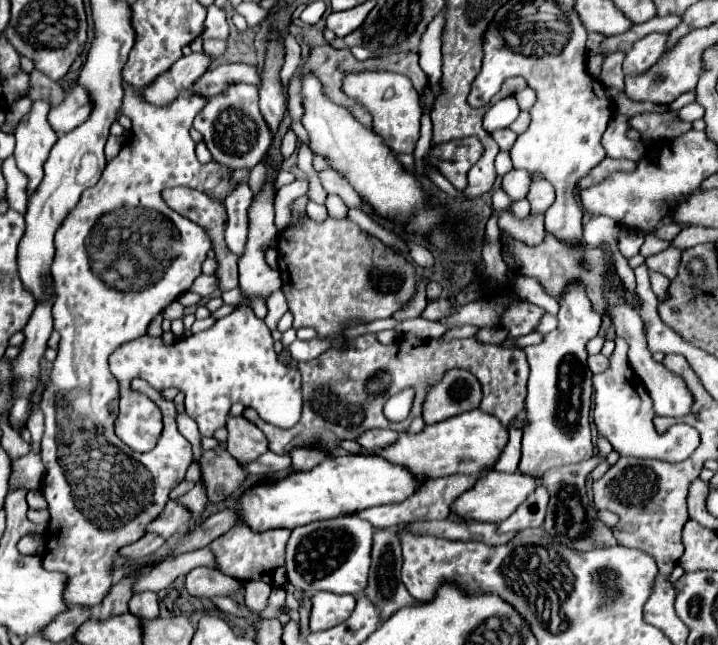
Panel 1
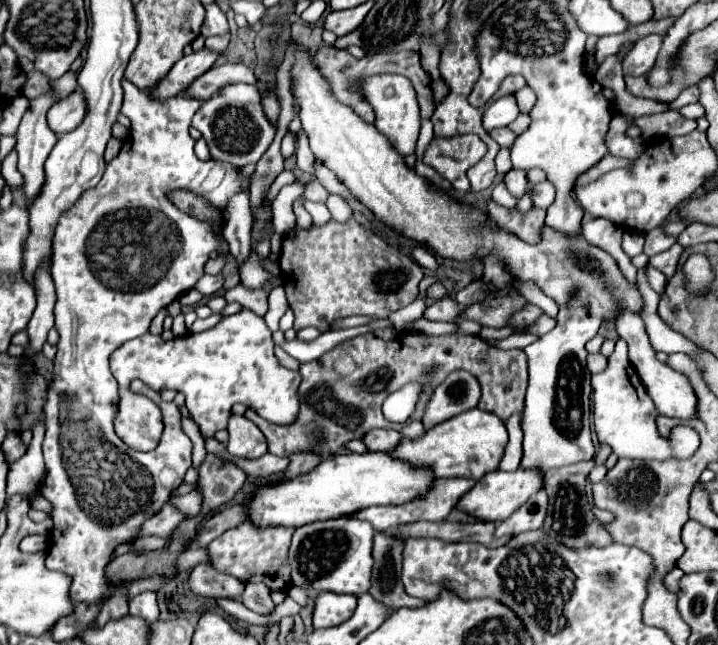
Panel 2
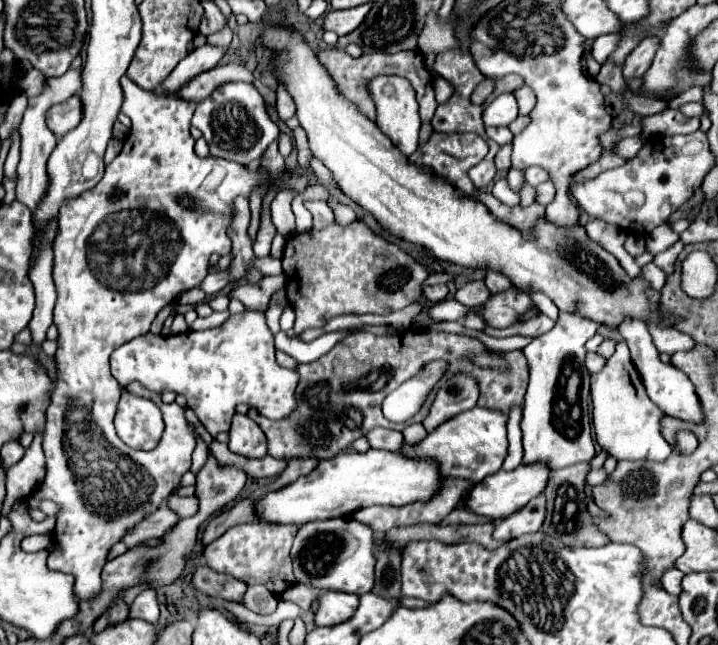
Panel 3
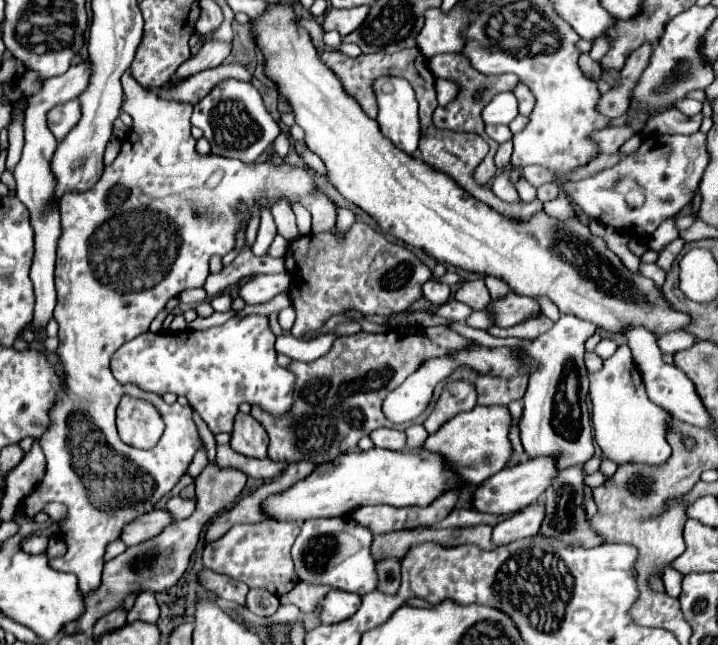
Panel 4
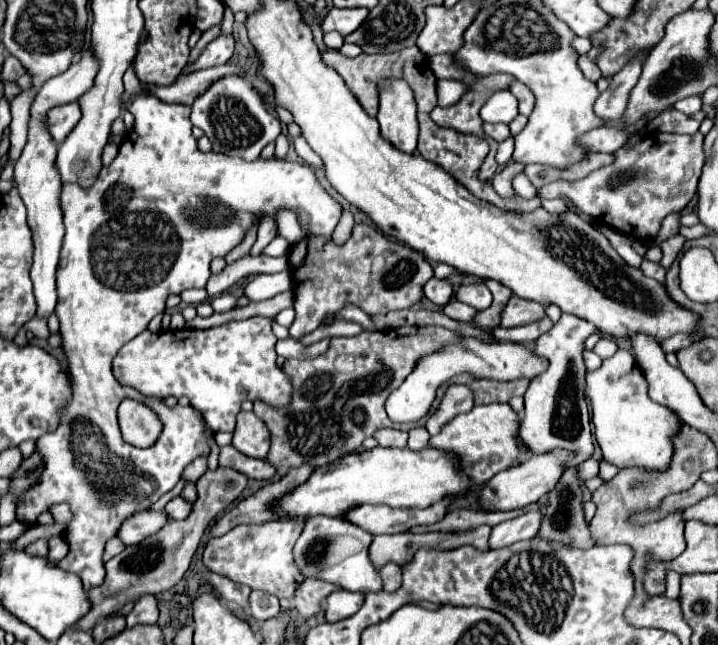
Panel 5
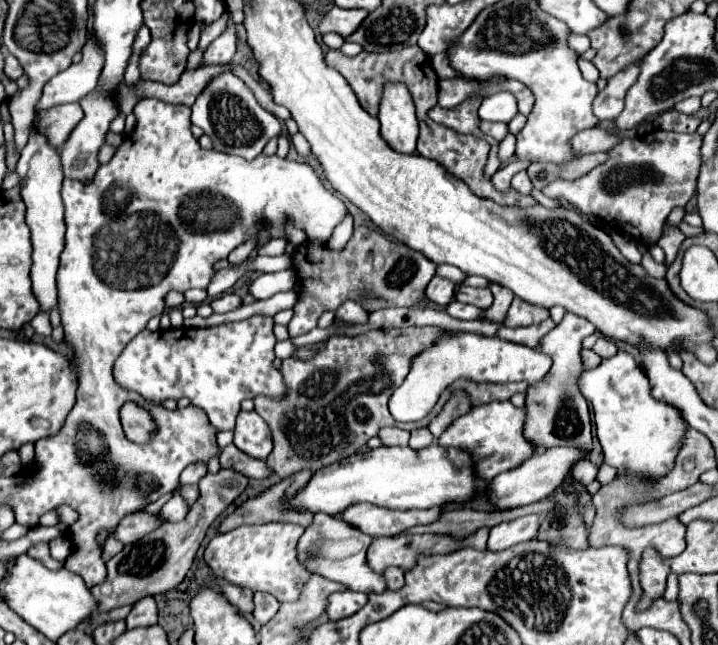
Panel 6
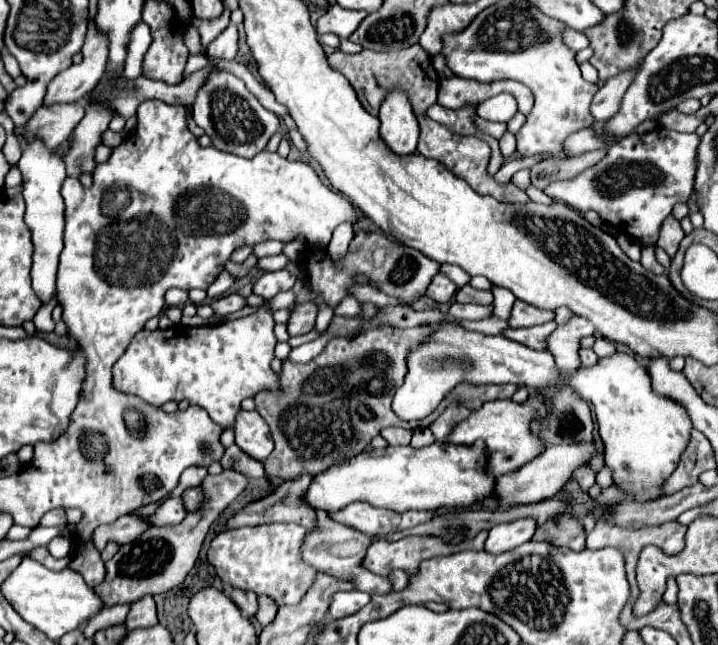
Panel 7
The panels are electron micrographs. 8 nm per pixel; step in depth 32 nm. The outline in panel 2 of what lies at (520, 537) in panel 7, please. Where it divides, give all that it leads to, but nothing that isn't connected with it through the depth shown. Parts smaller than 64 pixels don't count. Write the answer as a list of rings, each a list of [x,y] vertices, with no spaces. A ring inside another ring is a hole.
[[[540,490],[536,496],[532,496],[532,500],[528,500],[528,504],[518,508],[510,518],[506,518],[504,522],[498,522],[494,536],[496,538],[516,536],[522,532],[542,528],[542,522],[546,516],[546,504],[548,504],[548,496],[544,490]]]

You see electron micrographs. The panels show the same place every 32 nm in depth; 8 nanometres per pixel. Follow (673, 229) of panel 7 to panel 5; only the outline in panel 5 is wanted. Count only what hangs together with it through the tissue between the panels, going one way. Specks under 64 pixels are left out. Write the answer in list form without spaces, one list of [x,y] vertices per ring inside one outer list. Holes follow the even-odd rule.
[[[676,234],[676,236],[670,236],[668,240],[664,240],[664,242],[660,242],[660,248],[662,248],[662,252],[664,252],[664,258],[662,258],[662,266],[664,268],[670,268],[670,264],[676,260],[676,256],[678,256],[678,252],[682,250],[682,244],[684,244],[684,236],[682,234]]]

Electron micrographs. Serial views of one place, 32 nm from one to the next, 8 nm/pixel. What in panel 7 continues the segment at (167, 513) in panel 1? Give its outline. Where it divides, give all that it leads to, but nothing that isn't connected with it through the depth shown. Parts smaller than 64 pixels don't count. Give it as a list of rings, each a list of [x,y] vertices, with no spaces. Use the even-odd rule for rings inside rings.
[[[120,516],[112,524],[102,524],[94,530],[92,534],[92,544],[96,550],[104,550],[108,542],[116,544],[128,544],[128,540],[136,540],[144,532],[144,528],[150,528],[146,518],[136,518],[136,516]]]

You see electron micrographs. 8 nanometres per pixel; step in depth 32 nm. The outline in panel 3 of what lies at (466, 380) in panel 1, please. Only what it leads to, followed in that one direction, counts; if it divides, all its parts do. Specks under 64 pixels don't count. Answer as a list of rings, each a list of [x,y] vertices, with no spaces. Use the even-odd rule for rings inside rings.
[[[468,374],[452,376],[436,394],[436,400],[424,420],[428,432],[438,428],[452,416],[474,408],[478,402],[478,386]]]

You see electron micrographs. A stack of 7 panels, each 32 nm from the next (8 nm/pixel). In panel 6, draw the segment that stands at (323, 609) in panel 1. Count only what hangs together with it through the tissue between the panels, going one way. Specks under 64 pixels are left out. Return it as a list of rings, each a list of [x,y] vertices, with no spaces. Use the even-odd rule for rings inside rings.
[[[354,590],[334,592],[330,596],[326,614],[330,620],[340,620],[340,618],[356,614],[366,602],[368,602],[368,594],[364,594],[364,592],[354,592]]]

